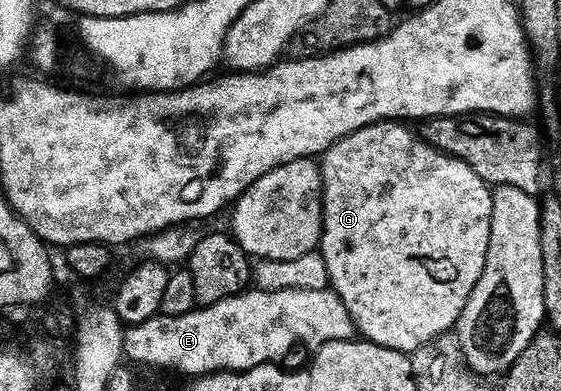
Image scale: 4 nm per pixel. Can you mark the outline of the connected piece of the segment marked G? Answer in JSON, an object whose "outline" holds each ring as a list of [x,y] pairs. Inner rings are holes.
{"outline":[[[381,122],[371,124],[357,132],[351,132],[328,149],[320,164],[322,181],[322,205],[324,209],[324,233],[320,235],[318,252],[324,257],[326,270],[329,272],[331,291],[340,295],[340,301],[346,306],[350,318],[356,324],[356,331],[369,344],[386,346],[390,350],[398,350],[405,354],[418,351],[431,340],[439,340],[441,336],[451,333],[460,321],[462,310],[474,294],[474,286],[482,278],[482,270],[486,270],[486,254],[490,250],[490,222],[492,221],[493,189],[466,162],[455,160],[445,152],[430,146],[419,135],[411,132],[404,122]]]}

